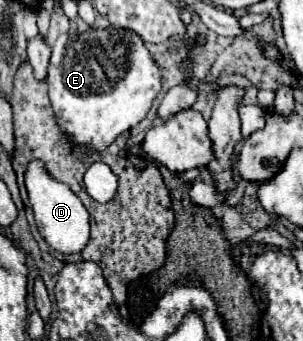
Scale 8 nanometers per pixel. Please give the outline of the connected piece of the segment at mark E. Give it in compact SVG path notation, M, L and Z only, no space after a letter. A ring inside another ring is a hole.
M88 27L84 31L72 31L60 35L52 47L48 65L48 95L56 113L58 125L70 135L74 147L88 147L94 151L106 149L120 133L138 125L152 107L152 101L162 89L162 67L156 65L154 57L146 49L140 35L130 29L116 27Z

